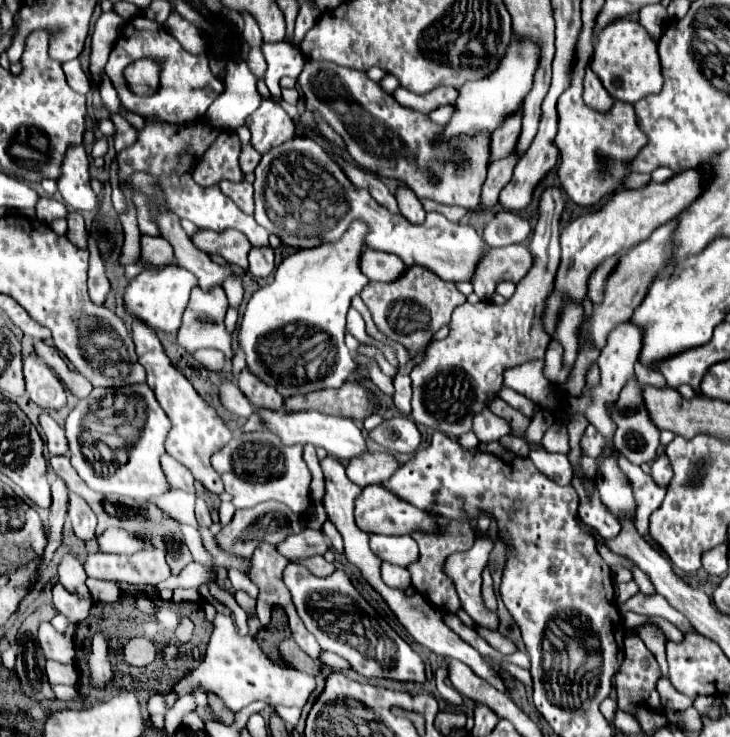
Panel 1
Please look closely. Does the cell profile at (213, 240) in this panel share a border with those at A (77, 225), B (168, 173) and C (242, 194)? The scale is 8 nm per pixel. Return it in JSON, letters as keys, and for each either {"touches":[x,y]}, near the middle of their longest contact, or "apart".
{"A":"apart","B":{"touches":[228,228]},"C":"apart"}

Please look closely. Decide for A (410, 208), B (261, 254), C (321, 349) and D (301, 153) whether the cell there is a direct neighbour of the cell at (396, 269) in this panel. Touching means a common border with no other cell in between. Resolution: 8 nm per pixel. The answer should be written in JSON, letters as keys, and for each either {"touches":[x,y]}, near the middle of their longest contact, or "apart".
{"A":"apart","B":"apart","C":{"touches":[359,265]},"D":{"touches":[389,253]}}

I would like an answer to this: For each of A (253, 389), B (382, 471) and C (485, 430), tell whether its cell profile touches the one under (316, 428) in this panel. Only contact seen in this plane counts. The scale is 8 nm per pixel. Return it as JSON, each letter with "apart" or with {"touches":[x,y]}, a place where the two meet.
{"A":{"touches":[269,408]},"B":{"touches":[358,456]},"C":"apart"}

